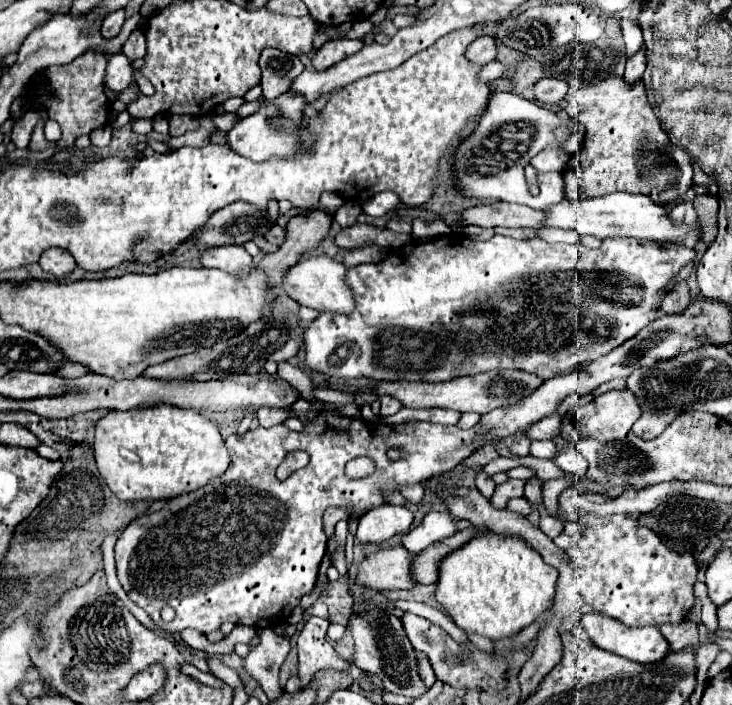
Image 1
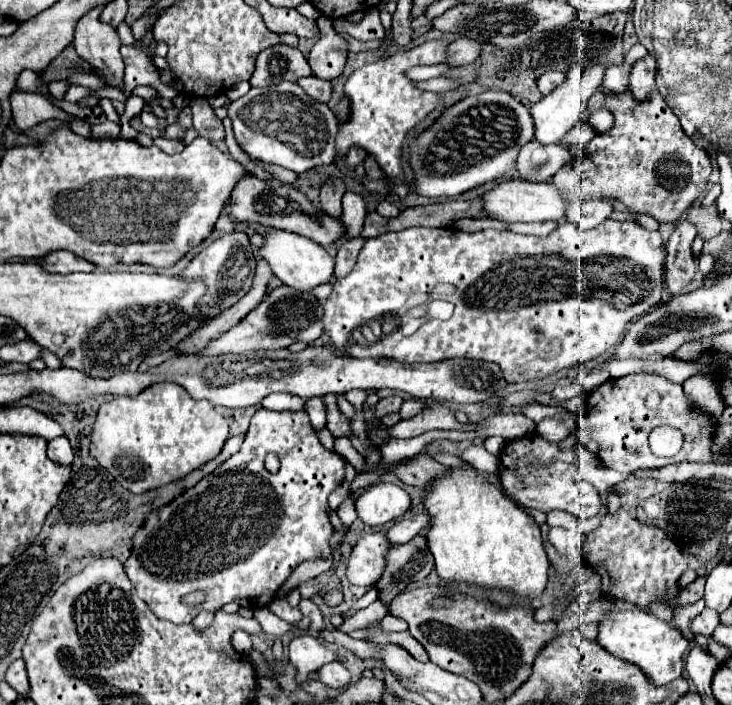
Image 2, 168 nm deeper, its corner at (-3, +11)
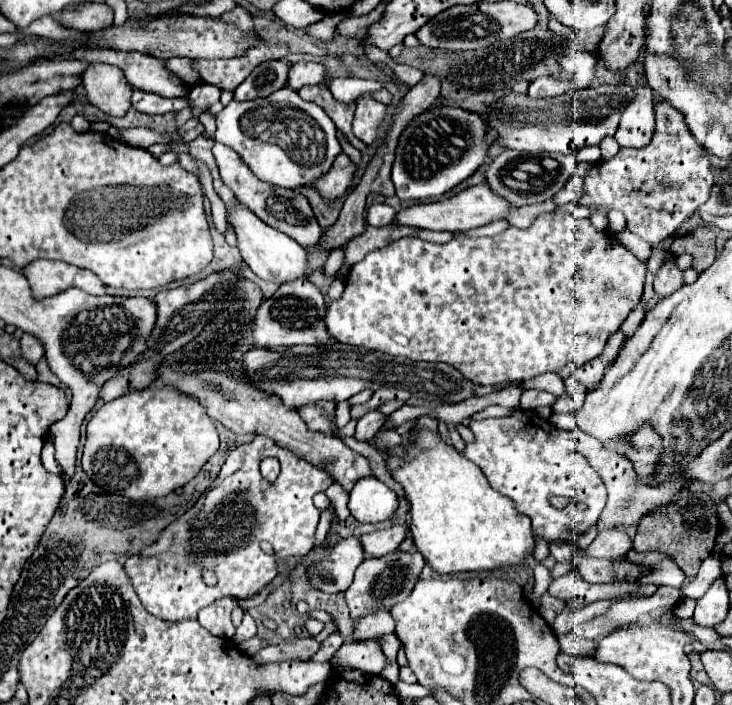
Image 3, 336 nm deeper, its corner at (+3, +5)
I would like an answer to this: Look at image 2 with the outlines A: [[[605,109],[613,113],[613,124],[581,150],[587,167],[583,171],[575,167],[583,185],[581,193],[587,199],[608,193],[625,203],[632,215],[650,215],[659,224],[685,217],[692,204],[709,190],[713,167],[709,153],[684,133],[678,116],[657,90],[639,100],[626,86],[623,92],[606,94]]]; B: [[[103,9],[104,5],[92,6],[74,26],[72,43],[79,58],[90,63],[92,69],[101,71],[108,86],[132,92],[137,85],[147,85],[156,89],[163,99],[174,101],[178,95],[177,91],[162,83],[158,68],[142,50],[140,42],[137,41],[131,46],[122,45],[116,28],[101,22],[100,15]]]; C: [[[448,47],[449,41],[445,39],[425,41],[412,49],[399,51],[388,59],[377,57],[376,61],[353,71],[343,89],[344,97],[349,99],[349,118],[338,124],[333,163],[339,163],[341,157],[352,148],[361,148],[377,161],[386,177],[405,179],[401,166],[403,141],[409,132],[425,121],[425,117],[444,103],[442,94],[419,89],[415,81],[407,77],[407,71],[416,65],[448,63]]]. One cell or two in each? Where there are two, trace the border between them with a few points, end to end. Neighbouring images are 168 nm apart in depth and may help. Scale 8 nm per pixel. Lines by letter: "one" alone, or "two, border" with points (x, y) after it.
A: one
B: two, border (122, 45), (119, 48), (119, 53), (124, 64), (123, 88)
C: one

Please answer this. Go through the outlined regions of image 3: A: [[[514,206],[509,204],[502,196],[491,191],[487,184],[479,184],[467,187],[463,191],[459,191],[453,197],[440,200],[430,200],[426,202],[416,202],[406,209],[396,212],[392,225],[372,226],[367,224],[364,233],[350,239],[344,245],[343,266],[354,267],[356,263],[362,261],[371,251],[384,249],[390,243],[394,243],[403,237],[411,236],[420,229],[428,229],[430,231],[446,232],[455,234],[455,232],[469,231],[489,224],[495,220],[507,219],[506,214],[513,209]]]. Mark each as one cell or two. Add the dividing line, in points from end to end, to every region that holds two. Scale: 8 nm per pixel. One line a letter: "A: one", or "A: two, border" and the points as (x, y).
A: two, border (392, 224), (408, 225), (419, 229)

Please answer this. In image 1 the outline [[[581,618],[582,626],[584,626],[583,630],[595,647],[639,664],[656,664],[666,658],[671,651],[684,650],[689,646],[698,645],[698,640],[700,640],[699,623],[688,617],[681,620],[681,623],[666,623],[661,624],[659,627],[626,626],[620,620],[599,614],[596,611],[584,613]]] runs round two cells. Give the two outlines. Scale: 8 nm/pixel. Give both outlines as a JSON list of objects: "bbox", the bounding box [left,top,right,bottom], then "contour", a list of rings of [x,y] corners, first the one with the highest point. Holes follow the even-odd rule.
[{"bbox":[581,611,671,665],"contour":[[[596,611],[584,613],[584,616],[582,615],[581,618],[582,626],[584,626],[583,630],[586,636],[589,637],[589,640],[591,640],[591,643],[602,651],[611,652],[615,656],[622,656],[622,658],[632,660],[632,662],[649,665],[662,661],[671,652],[670,644],[667,643],[664,635],[660,633],[659,627],[626,626],[620,620],[599,614]]]},{"bbox":[659,618,700,651],"contour":[[[685,618],[681,623],[666,623],[659,626],[660,633],[664,635],[671,651],[679,651],[689,646],[698,645],[700,640],[699,623],[696,620]]]}]

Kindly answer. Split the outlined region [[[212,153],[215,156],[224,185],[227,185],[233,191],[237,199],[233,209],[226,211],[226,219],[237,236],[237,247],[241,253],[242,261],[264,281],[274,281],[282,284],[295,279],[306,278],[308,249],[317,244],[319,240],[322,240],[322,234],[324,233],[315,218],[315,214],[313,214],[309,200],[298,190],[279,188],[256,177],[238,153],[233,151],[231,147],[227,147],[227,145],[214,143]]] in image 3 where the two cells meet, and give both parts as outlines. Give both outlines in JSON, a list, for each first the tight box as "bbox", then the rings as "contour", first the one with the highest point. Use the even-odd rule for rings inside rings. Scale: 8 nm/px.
[{"bbox":[212,143,324,249],"contour":[[[214,143],[212,150],[215,156],[217,167],[220,171],[220,177],[223,178],[224,185],[227,185],[235,194],[236,199],[246,205],[248,210],[255,213],[261,221],[289,235],[294,241],[297,241],[303,248],[309,249],[322,240],[324,230],[320,227],[319,222],[313,214],[309,200],[304,197],[298,190],[289,188],[279,188],[271,185],[256,177],[249,169],[243,159],[227,145]]]},{"bbox":[227,201,308,283],"contour":[[[235,201],[233,209],[227,212],[227,223],[233,227],[237,236],[237,247],[241,253],[242,261],[252,269],[253,273],[264,279],[275,283],[288,283],[299,278],[306,278],[308,269],[308,249],[294,241],[289,235],[273,229],[259,217],[255,216],[246,205]]]}]

